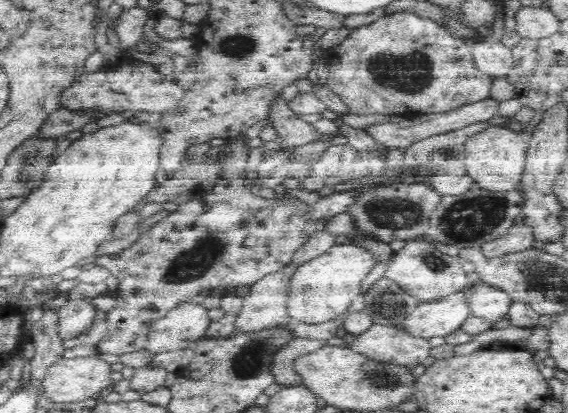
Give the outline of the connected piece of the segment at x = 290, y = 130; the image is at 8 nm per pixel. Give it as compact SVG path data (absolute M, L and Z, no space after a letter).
M280 98L275 101L269 118L273 122L272 126L278 132L278 137L274 141L263 143L263 157L270 157L283 146L306 145L314 141L331 141L334 138L334 135L316 131L312 125L301 122L293 114L290 106L284 100Z

